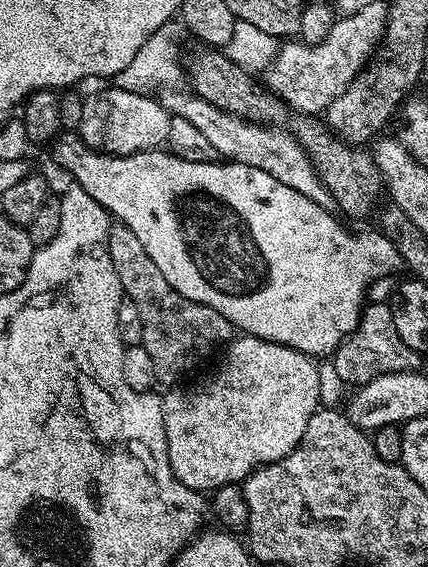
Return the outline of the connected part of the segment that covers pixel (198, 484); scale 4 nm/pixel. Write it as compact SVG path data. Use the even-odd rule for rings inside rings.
M248 336L234 337L225 352L225 359L214 374L186 390L166 389L169 391L164 391L161 400L173 475L192 490L212 492L244 483L254 470L287 456L297 447L303 432L307 432L307 420L319 408L321 378L310 355L300 354L278 342Z

